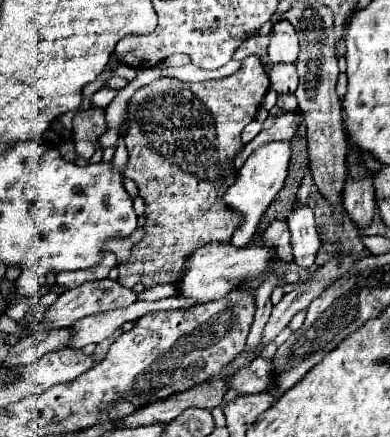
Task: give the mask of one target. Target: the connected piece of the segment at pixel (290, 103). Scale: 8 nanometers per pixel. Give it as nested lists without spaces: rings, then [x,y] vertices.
[[[278,95],[276,107],[282,111],[298,111],[298,101],[294,95]]]

